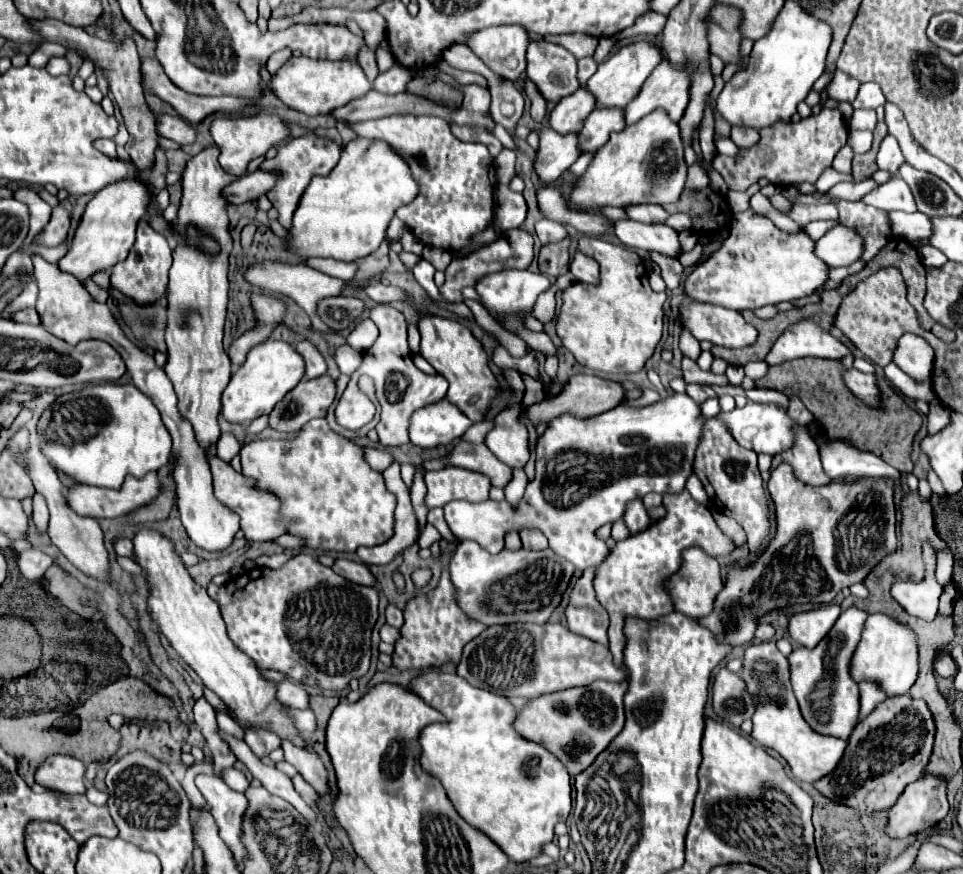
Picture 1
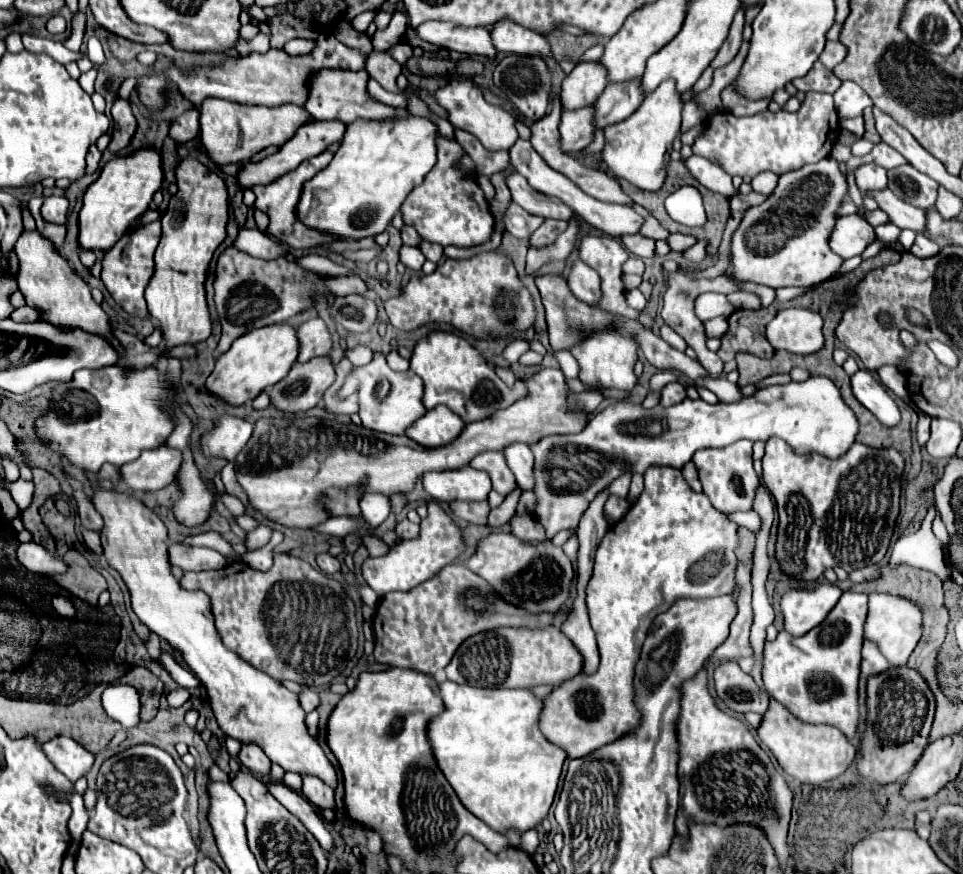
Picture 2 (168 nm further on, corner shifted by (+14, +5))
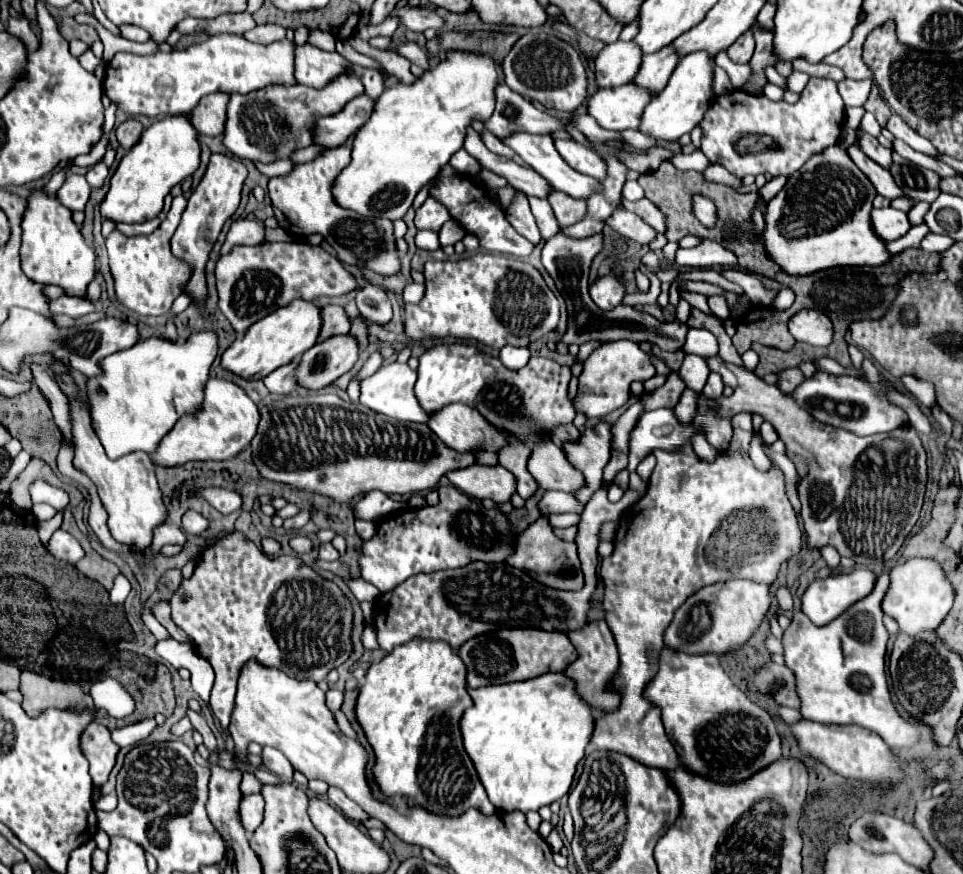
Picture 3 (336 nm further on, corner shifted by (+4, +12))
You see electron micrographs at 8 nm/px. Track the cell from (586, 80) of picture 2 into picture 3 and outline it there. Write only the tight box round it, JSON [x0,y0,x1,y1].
[596,41,642,87]

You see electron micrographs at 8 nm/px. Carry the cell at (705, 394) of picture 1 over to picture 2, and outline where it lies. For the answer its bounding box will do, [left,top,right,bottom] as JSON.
[660,382,686,406]

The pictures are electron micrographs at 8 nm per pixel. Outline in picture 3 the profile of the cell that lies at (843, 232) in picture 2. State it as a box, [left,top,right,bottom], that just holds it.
[872,207,912,241]

